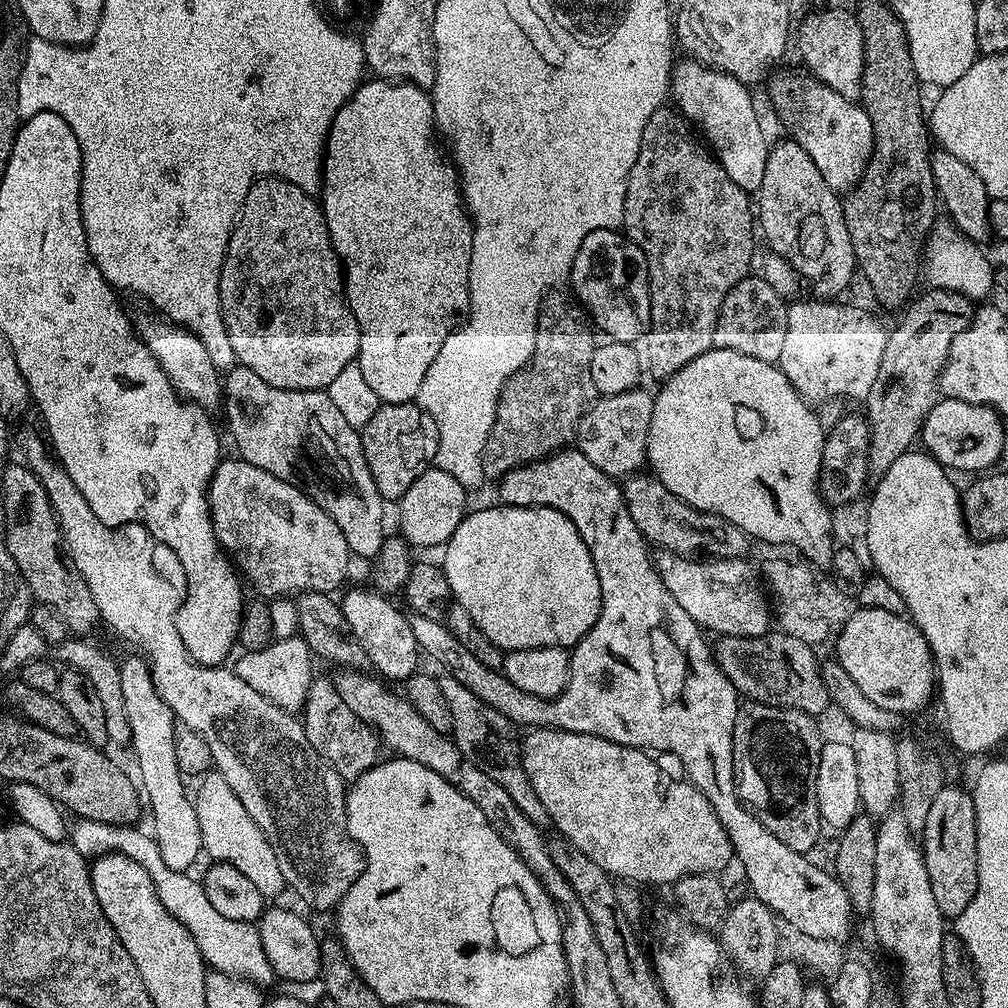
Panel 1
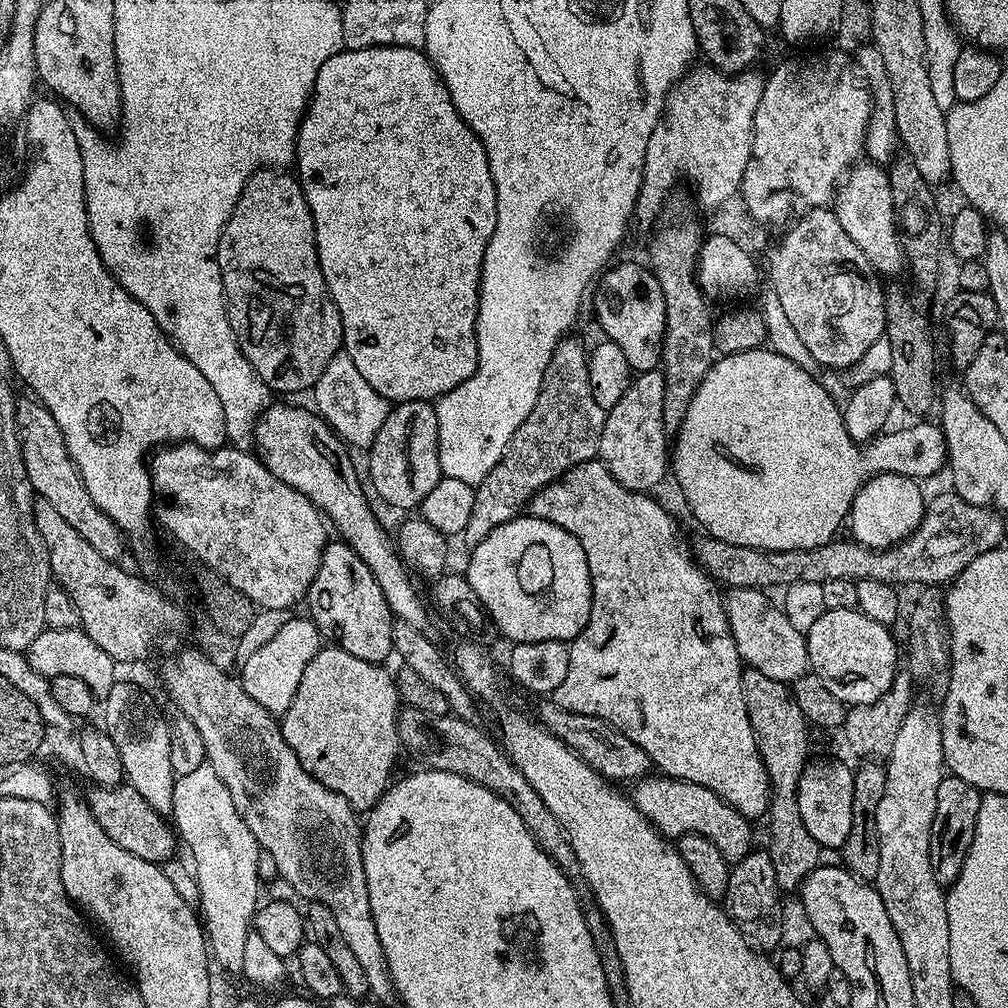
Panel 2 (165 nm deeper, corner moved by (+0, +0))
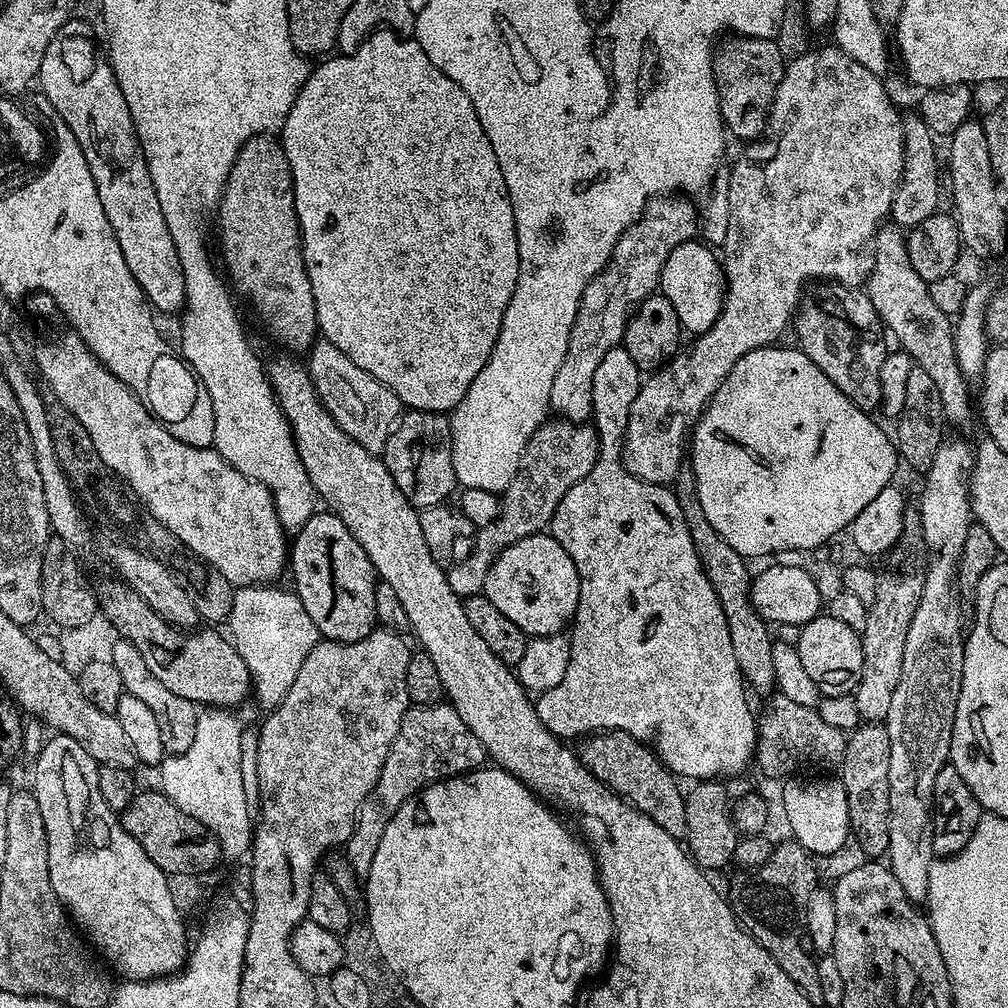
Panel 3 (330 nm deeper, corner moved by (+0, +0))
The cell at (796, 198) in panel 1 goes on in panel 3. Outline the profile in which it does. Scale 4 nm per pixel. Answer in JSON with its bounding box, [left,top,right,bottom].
[794,282,889,413]

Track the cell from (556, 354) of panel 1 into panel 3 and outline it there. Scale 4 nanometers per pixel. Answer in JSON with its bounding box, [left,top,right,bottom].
[447,418,600,598]

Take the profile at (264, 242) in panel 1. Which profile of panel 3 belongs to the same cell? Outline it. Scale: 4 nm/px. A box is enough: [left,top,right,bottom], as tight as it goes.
[219,135,318,354]

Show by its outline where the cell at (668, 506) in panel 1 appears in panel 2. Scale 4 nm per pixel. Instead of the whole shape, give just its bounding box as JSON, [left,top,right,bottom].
[694,491,1006,590]

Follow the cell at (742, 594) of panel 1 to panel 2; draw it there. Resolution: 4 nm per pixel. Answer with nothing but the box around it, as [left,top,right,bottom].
[724,588,809,682]

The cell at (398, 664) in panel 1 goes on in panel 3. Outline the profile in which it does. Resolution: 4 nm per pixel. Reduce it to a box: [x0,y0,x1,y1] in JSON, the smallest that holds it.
[290,510,378,644]

